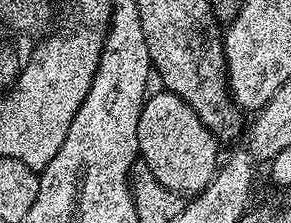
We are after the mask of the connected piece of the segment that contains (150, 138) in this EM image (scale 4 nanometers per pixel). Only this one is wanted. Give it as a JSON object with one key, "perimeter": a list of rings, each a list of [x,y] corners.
{"perimeter":[[[167,89],[149,94],[144,100],[144,108],[138,121],[139,158],[146,161],[157,181],[166,189],[181,193],[199,193],[208,186],[218,170],[216,146],[218,140],[206,125],[190,109],[185,99],[180,99]]]}

